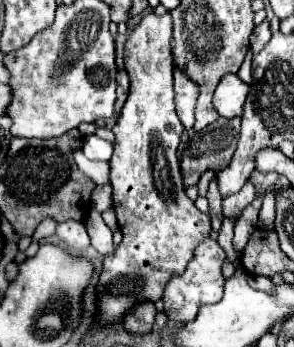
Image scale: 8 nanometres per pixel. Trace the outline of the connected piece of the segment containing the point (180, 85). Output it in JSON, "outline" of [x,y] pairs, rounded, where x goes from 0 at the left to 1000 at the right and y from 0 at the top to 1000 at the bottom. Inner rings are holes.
{"outline":[[[592,184],[592,259],[599,259],[599,329],[626,375],[646,375],[660,363],[660,311],[680,277],[680,248],[633,213],[626,196],[599,184]]]}

